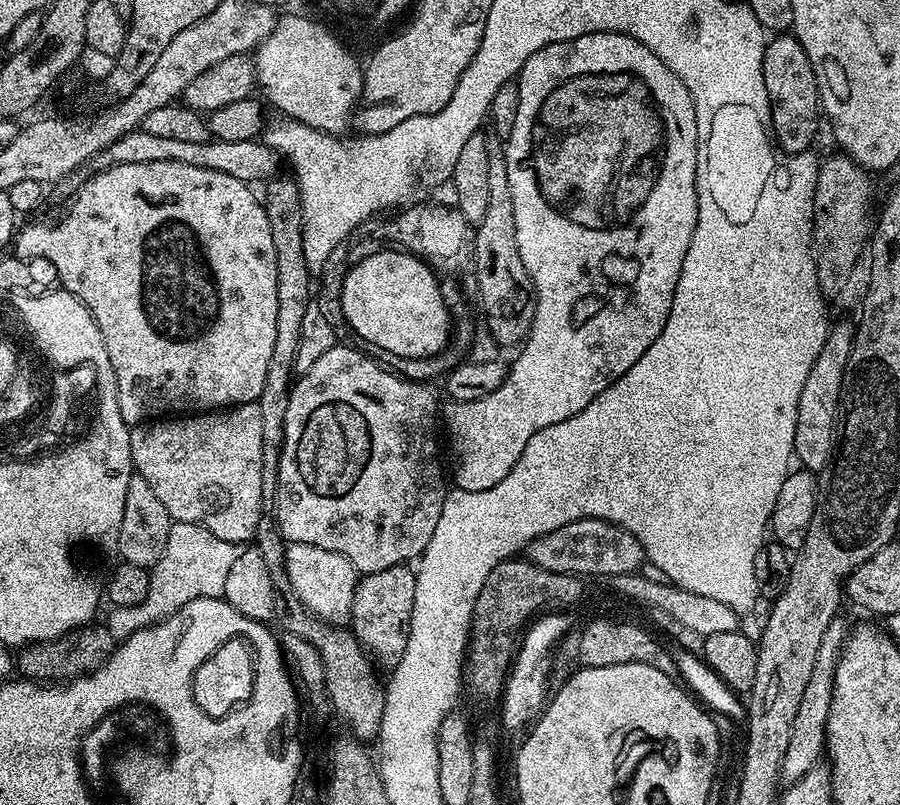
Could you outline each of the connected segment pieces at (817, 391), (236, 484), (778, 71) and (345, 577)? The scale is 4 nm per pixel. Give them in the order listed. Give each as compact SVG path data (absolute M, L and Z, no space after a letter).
M840 320L828 329L826 346L822 354L814 358L810 374L802 386L802 398L798 398L798 422L794 430L794 456L801 469L813 474L823 473L832 461L832 450L836 446L836 430L840 411L840 393L844 391L844 371L850 358L852 340L856 336L853 321Z
M259 403L237 404L234 408L210 412L180 414L175 418L153 418L145 423L137 424L130 431L130 454L132 455L132 467L135 475L146 478L150 490L154 490L154 495L162 501L162 506L166 506L173 521L182 524L200 524L206 530L210 530L210 534L214 534L231 544L243 545L244 540L251 541L255 537L256 527L262 515L260 507L266 503L266 497L262 490L262 410Z
M776 34L765 43L762 74L766 82L766 94L772 119L770 131L779 151L789 154L809 151L816 140L820 120L822 124L820 87L816 81L814 66L810 66L810 58L806 58L806 50L802 50L795 35Z
M306 542L288 544L284 550L284 569L296 597L309 612L333 626L343 625L351 617L358 573L342 554L334 554L334 550L322 550L322 546L310 546Z

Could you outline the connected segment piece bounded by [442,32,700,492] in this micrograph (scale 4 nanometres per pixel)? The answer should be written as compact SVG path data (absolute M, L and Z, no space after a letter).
M595 32L579 36L566 42L547 44L542 50L530 54L528 61L522 66L518 77L518 119L514 122L514 130L506 137L506 174L510 174L510 194L514 194L514 226L518 238L518 254L522 254L522 266L530 274L536 287L536 309L534 322L523 341L516 361L511 361L508 377L494 390L494 394L486 394L477 400L462 400L449 403L449 408L442 412L442 424L448 427L452 435L452 452L456 455L455 487L462 490L477 492L490 490L490 486L498 486L510 470L514 470L514 462L522 458L522 450L526 450L526 442L538 430L546 430L546 426L554 426L554 422L566 422L566 418L574 418L606 386L610 386L646 350L650 350L650 342L662 334L662 326L666 326L666 318L670 314L670 306L674 302L674 290L678 286L678 278L682 274L682 258L686 258L686 250L690 250L690 238L694 238L694 226L700 218L700 196L698 195L698 157L696 154L696 139L698 126L694 114L694 102L688 93L688 87L681 82L678 74L654 54L654 50L646 50L642 42L617 32Z

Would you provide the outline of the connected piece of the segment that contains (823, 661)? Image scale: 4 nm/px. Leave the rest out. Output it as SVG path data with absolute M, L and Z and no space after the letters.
M837 618L830 622L830 626L826 626L826 634L822 634L818 654L814 657L814 670L810 670L810 678L806 681L802 702L798 702L794 730L790 730L790 743L786 746L785 757L780 767L781 779L785 783L796 783L801 780L823 757L826 748L826 722L830 718L830 702L834 694L836 667L840 662L840 654L846 647L849 633L850 624L847 624L843 618Z

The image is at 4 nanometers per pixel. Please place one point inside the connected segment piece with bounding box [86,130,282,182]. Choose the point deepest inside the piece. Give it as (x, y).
(250, 160)

